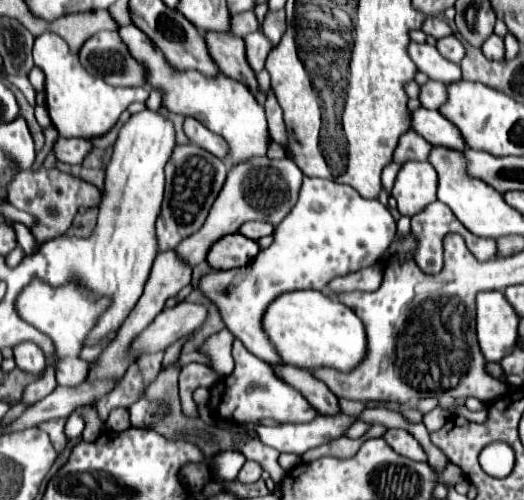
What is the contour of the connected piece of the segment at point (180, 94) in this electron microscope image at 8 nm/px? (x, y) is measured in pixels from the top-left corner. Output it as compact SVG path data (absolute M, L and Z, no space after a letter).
M136 25L120 27L120 39L124 39L124 45L128 45L128 51L138 61L144 61L148 65L148 85L152 89L164 89L164 109L170 113L178 113L184 117L196 117L204 127L210 131L222 135L228 145L230 153L226 157L228 165L238 165L250 157L266 155L270 137L268 137L268 123L264 107L258 105L252 91L246 85L240 85L238 81L232 81L230 77L204 77L204 73L196 73L194 69L188 69L184 73L176 73L168 61L164 61L164 55L156 45L144 35Z

